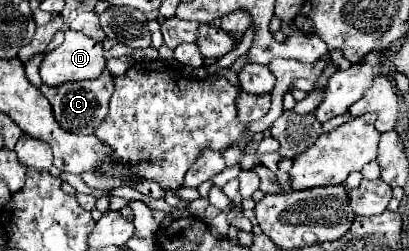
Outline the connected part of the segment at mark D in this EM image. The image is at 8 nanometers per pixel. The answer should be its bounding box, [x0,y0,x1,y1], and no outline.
[41,30,105,86]

